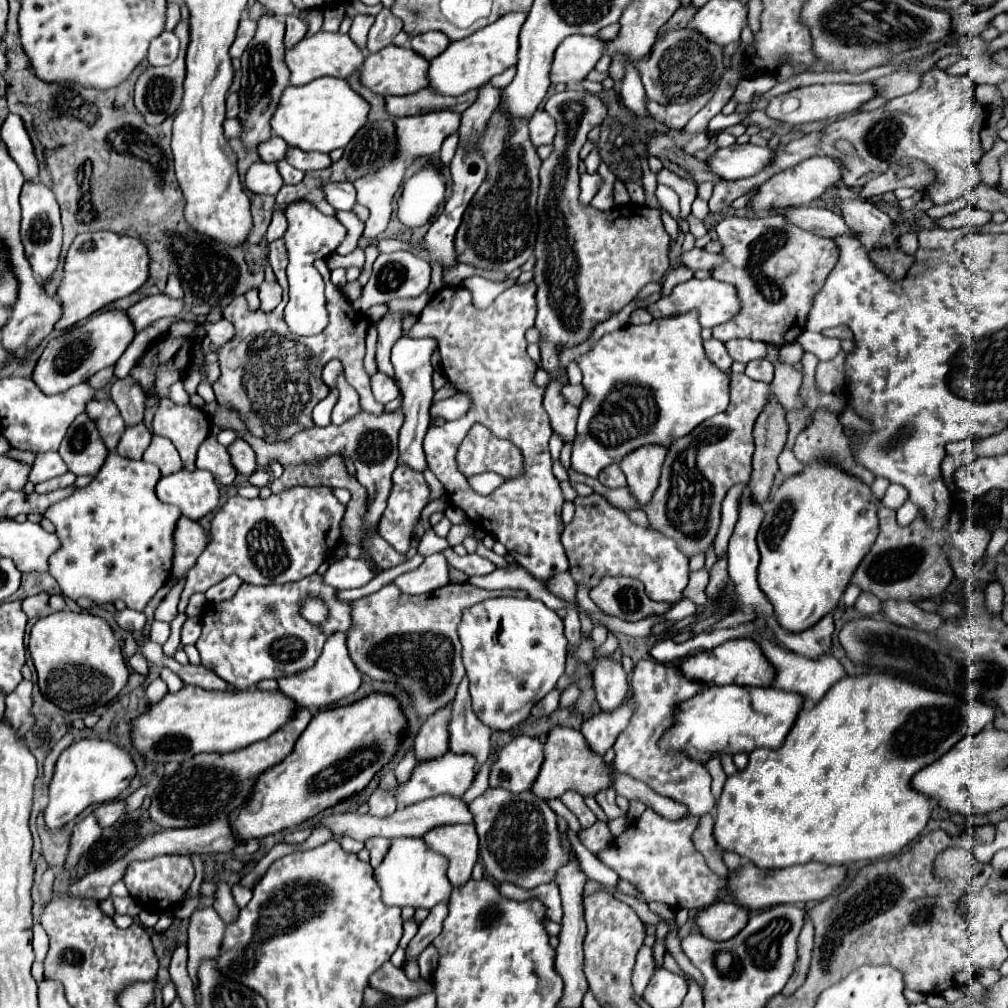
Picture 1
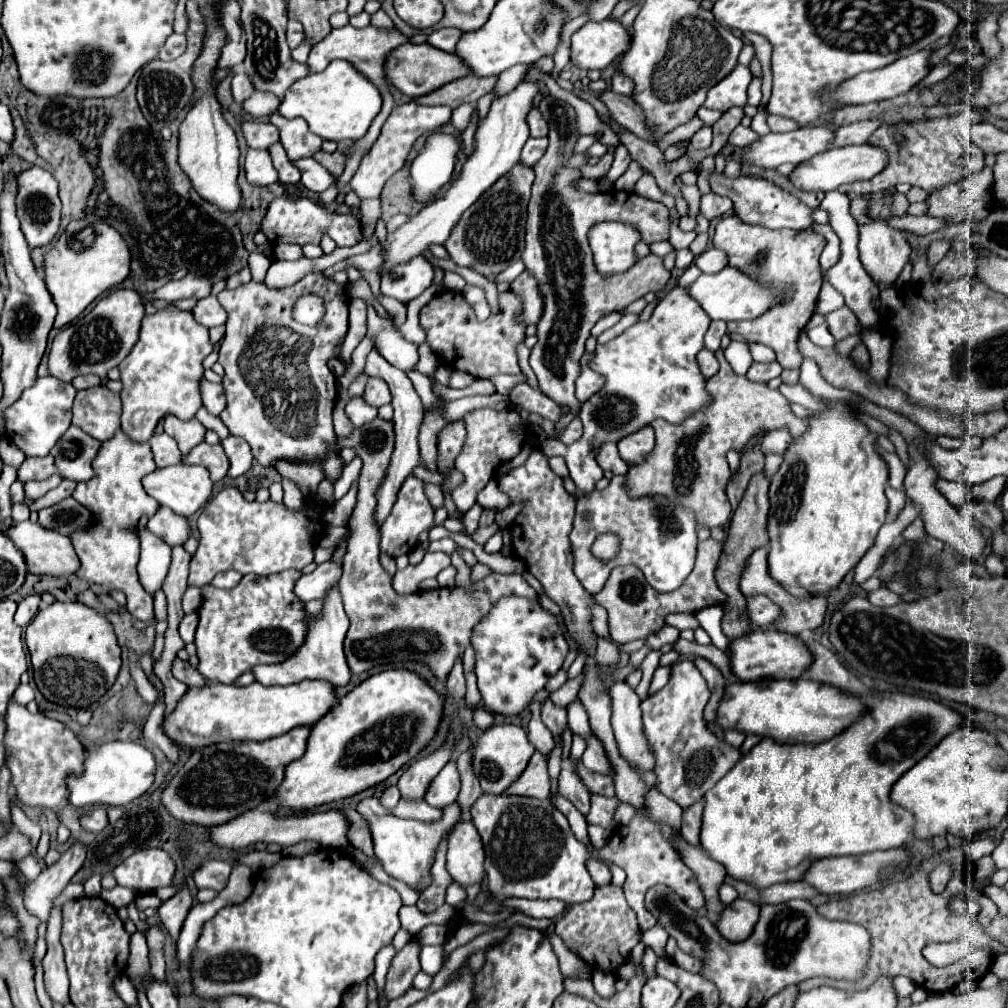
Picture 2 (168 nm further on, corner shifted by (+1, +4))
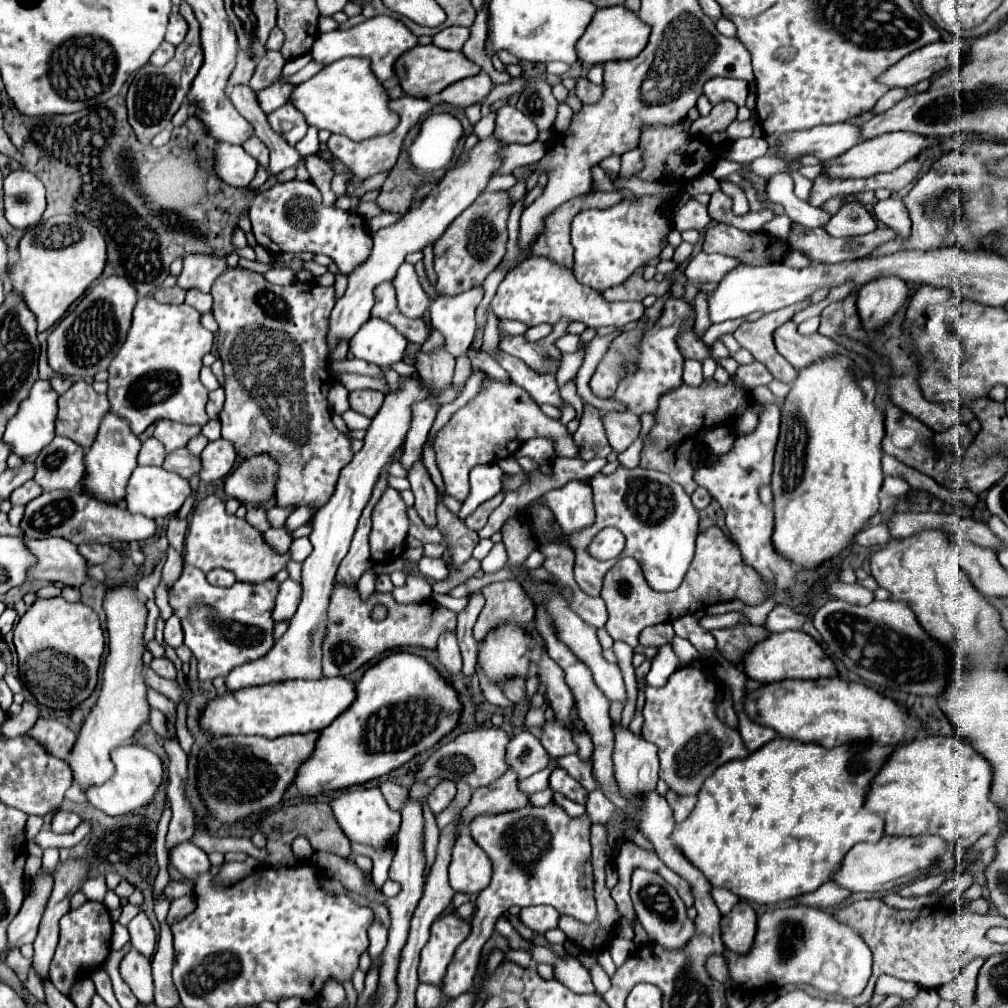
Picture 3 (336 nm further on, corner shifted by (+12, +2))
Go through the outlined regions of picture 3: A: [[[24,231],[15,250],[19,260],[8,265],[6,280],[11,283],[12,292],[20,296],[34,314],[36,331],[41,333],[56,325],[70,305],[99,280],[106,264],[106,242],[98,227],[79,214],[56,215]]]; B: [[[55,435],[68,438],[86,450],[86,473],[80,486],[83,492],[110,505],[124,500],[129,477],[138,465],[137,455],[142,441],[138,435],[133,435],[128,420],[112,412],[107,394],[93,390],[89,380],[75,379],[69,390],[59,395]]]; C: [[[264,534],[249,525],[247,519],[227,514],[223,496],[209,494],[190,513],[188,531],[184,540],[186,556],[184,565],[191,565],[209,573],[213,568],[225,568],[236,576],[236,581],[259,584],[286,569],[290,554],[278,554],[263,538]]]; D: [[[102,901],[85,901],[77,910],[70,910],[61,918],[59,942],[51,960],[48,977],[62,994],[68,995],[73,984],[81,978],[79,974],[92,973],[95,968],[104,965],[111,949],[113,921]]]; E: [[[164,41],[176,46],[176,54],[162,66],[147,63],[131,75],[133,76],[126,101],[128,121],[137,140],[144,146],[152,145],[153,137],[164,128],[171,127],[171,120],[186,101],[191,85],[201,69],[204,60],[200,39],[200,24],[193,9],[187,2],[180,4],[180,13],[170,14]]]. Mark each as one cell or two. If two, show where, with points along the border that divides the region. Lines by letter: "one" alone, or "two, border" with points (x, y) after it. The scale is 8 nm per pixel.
A: one
B: two, border (109, 408), (101, 418), (96, 435), (87, 451)
C: one
D: one
E: two, border (180, 12), (186, 21), (187, 30), (176, 47)

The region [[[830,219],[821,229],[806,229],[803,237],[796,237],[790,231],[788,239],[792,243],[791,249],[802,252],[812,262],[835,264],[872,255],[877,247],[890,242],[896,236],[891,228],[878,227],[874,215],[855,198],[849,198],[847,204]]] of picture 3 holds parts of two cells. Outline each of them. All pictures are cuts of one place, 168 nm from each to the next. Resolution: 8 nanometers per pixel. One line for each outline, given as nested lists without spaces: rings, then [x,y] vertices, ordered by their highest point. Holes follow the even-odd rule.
[[[849,198],[847,204],[830,219],[822,226],[830,237],[870,234],[878,228],[874,215],[855,198]]]
[[[878,227],[870,234],[847,237],[830,237],[822,228],[806,229],[803,237],[789,233],[792,250],[805,254],[812,262],[835,264],[872,255],[877,247],[890,242],[896,233],[888,227]]]

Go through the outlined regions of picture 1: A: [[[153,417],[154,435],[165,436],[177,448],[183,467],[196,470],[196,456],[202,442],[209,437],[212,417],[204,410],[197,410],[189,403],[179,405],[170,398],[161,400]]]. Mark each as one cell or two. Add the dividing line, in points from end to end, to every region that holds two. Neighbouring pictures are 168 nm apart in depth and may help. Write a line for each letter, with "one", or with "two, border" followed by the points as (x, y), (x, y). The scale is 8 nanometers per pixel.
A: one

